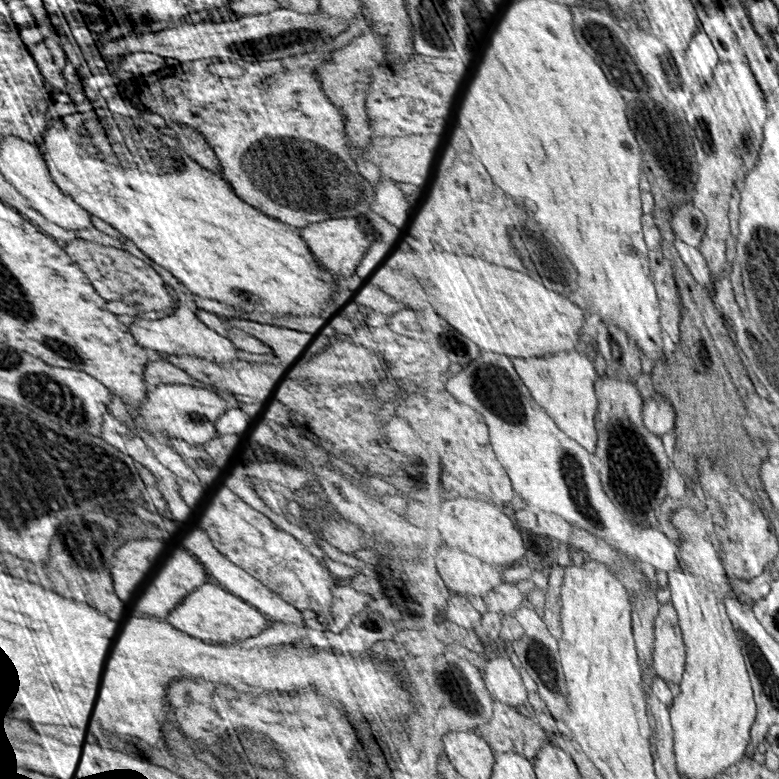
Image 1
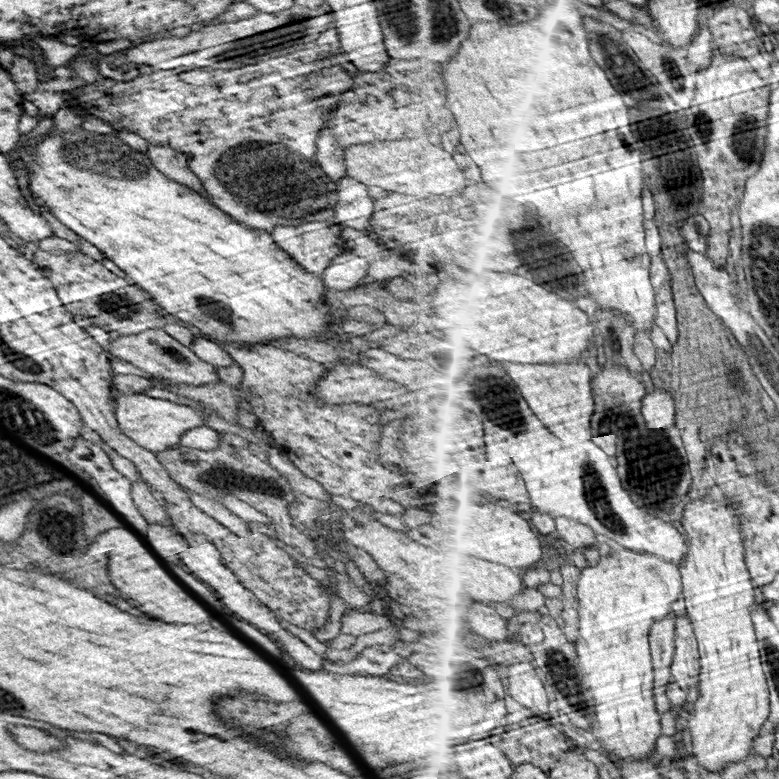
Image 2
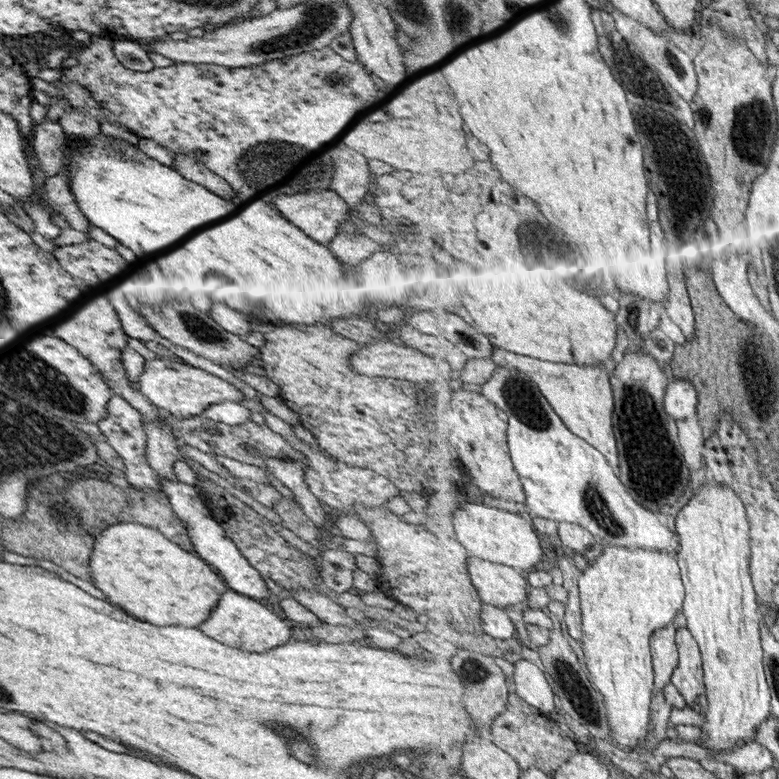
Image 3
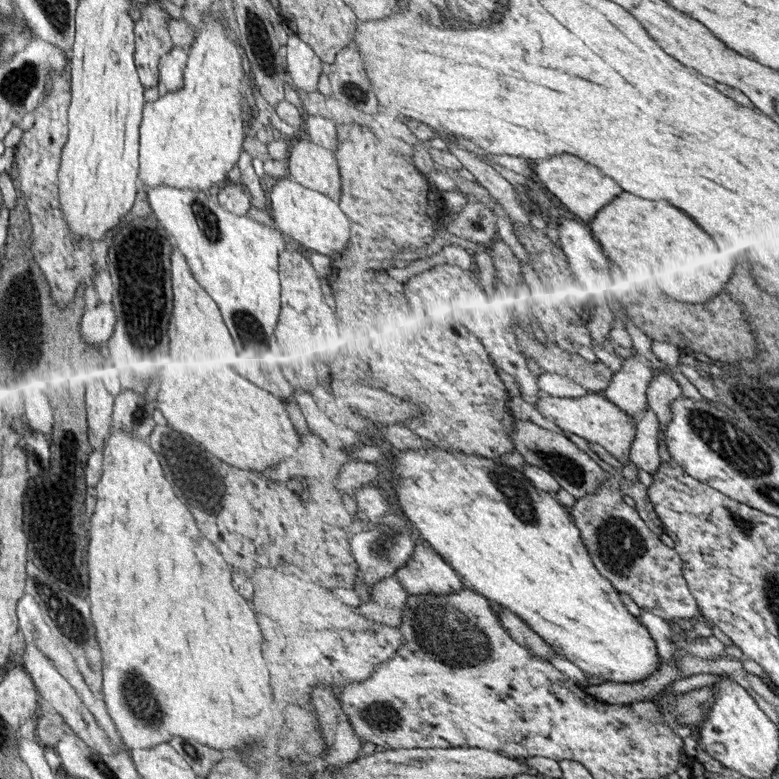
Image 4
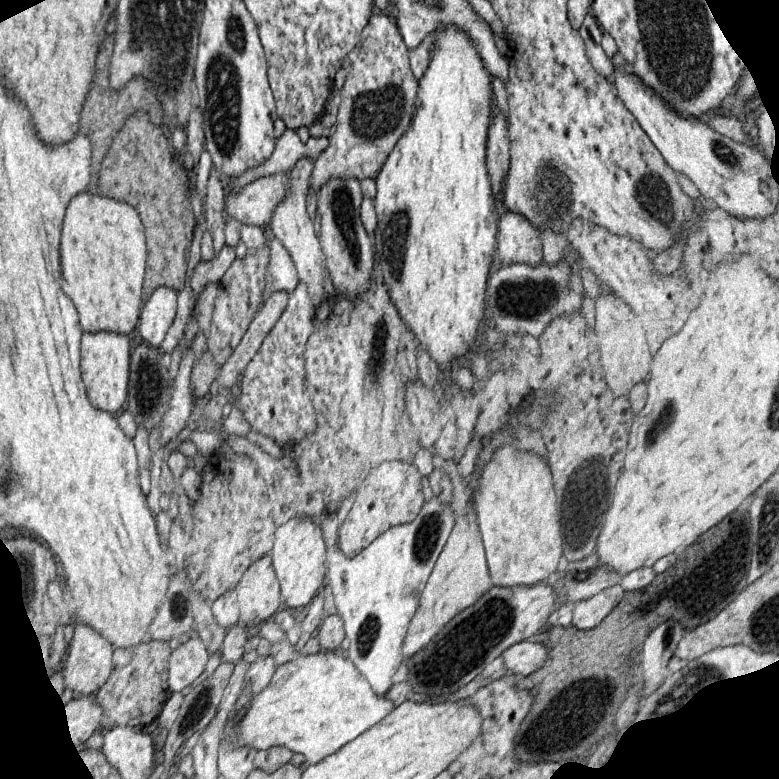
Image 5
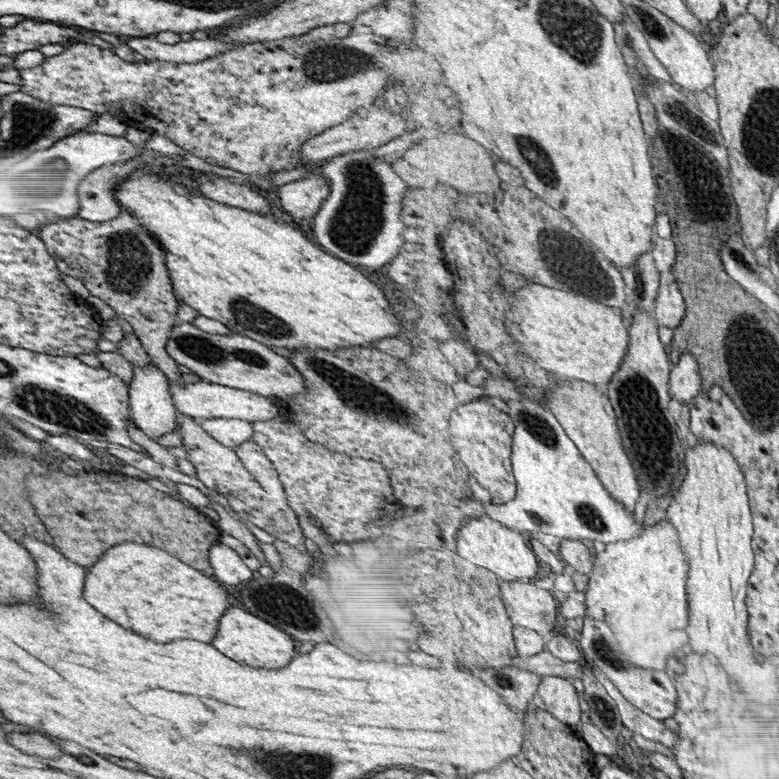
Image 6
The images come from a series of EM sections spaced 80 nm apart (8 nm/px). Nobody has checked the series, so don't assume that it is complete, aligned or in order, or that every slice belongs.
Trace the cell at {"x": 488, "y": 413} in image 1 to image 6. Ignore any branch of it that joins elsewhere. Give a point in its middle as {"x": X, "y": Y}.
{"x": 558, "y": 493}

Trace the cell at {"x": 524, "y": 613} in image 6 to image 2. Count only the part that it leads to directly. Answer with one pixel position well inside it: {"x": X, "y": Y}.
{"x": 491, "y": 583}

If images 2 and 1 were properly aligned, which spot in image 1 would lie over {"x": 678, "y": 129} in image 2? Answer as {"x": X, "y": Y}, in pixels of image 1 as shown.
{"x": 682, "y": 129}

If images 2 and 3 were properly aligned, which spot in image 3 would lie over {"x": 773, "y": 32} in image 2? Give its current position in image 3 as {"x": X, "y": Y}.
{"x": 769, "y": 23}

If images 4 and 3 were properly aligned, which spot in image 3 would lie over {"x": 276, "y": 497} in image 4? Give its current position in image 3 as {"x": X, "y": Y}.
{"x": 472, "y": 251}

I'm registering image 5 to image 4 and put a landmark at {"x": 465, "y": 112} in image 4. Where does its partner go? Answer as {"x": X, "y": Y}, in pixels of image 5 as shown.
{"x": 121, "y": 500}

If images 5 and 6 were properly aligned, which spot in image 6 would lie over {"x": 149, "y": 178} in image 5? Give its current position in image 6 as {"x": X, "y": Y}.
{"x": 101, "y": 511}

